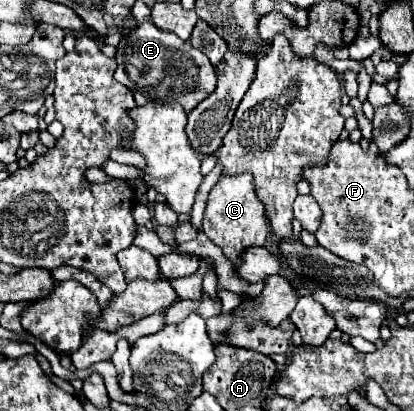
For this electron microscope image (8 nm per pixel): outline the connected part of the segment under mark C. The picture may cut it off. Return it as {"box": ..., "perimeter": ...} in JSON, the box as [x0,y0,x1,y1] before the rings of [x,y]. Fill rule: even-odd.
{"box":[202,173,268,267],"perimeter":[[[242,173],[242,175],[228,175],[228,177],[220,177],[220,181],[212,187],[210,195],[208,195],[208,203],[206,203],[206,211],[204,211],[204,221],[202,221],[202,231],[206,233],[206,237],[218,245],[226,259],[236,267],[242,261],[242,253],[248,247],[256,247],[256,245],[264,245],[266,237],[268,237],[268,221],[266,221],[266,213],[264,207],[260,203],[260,199],[254,193],[254,183],[252,183],[252,175],[250,173]]]}

